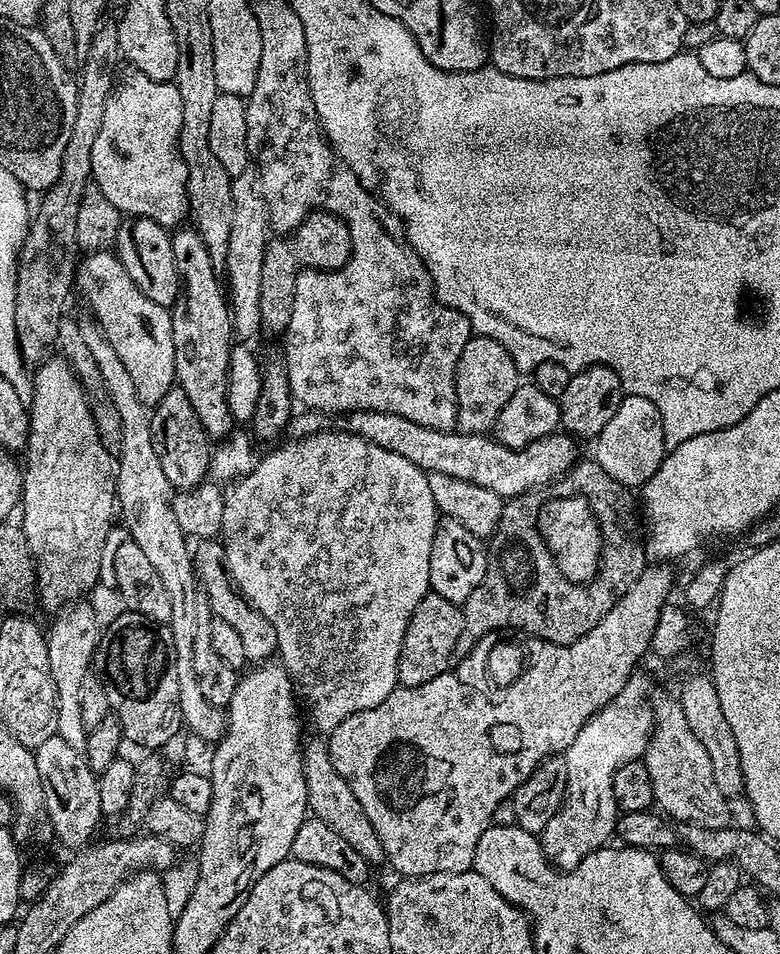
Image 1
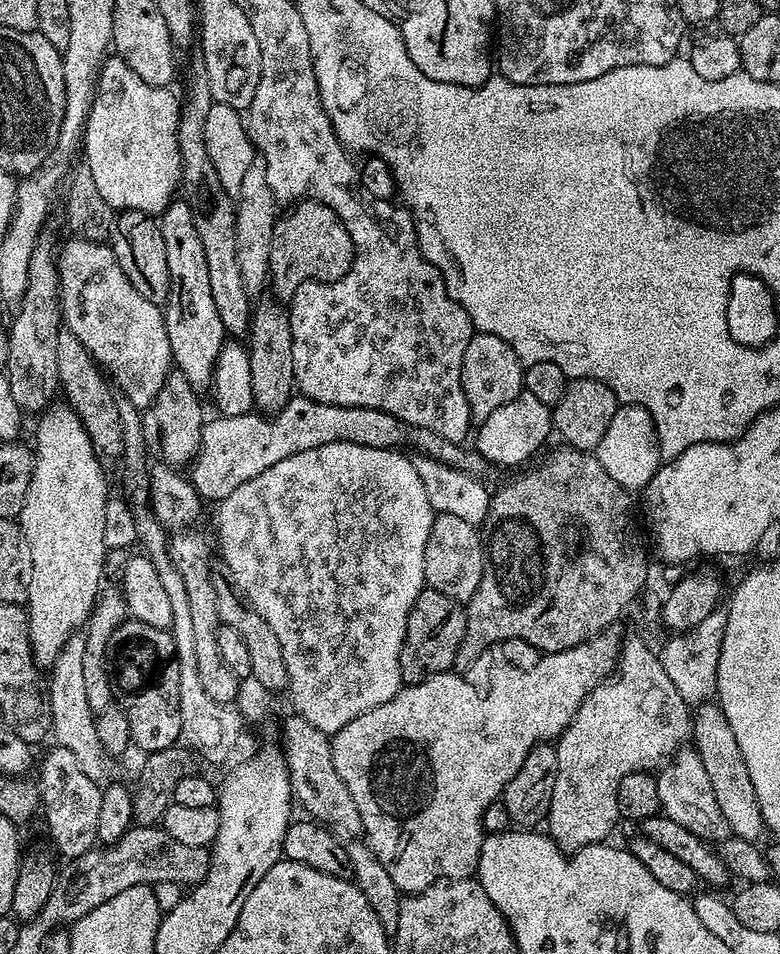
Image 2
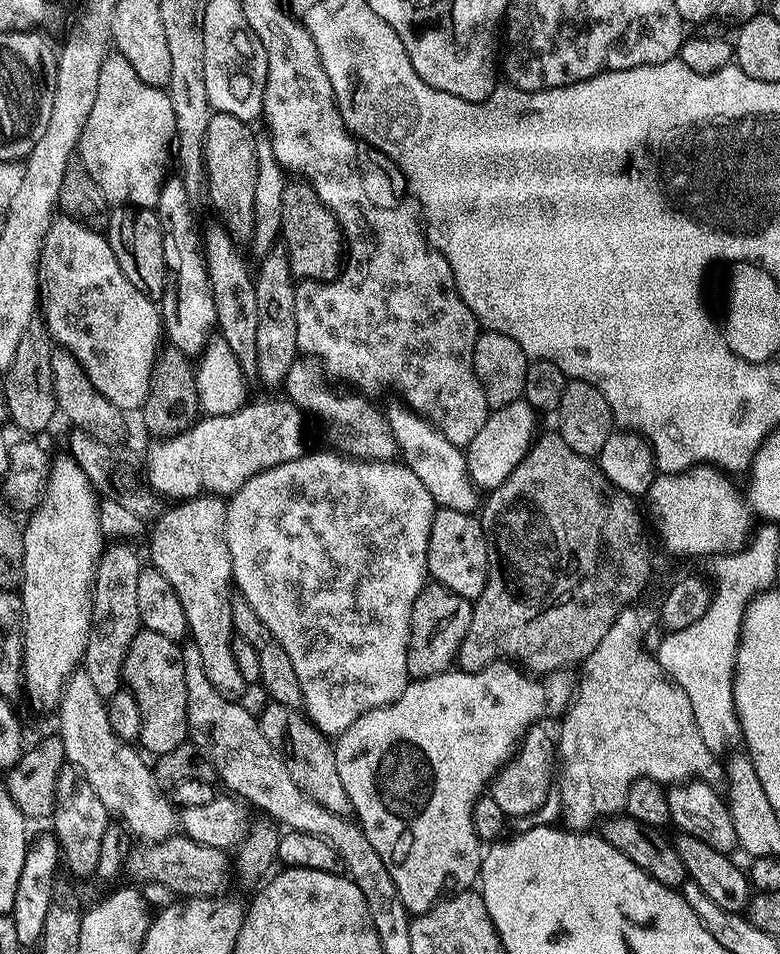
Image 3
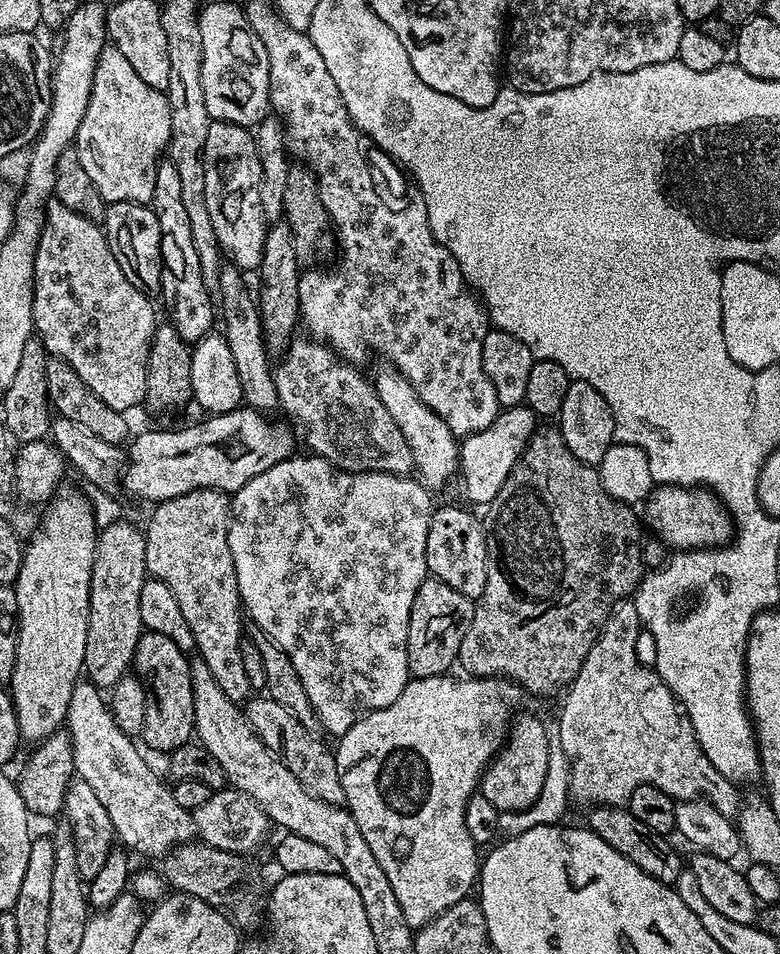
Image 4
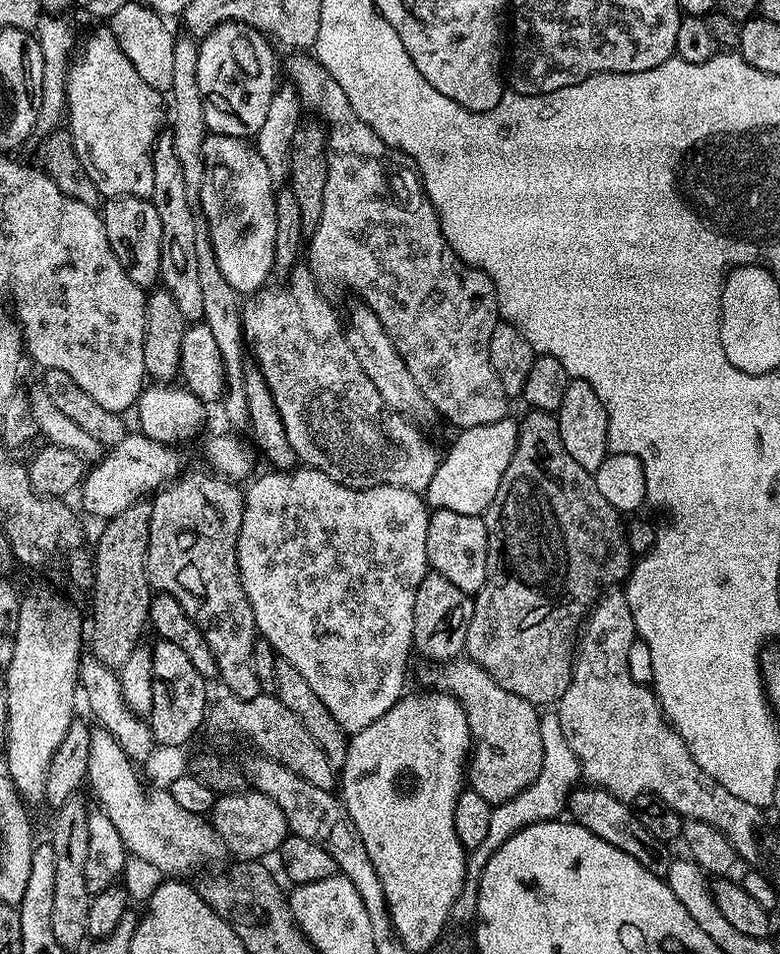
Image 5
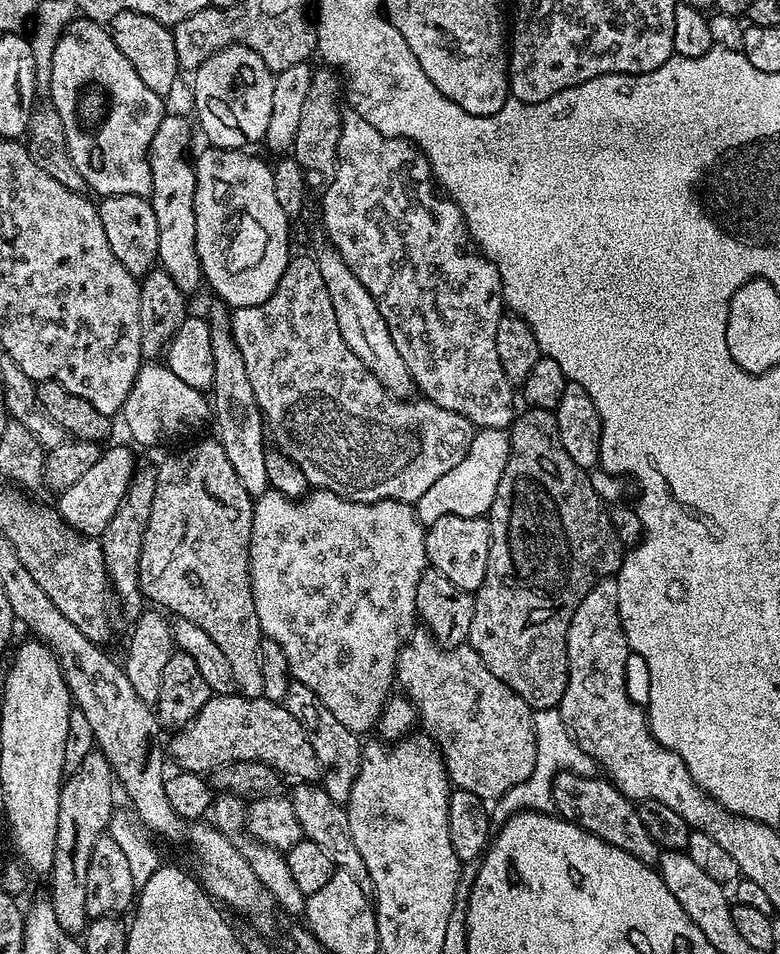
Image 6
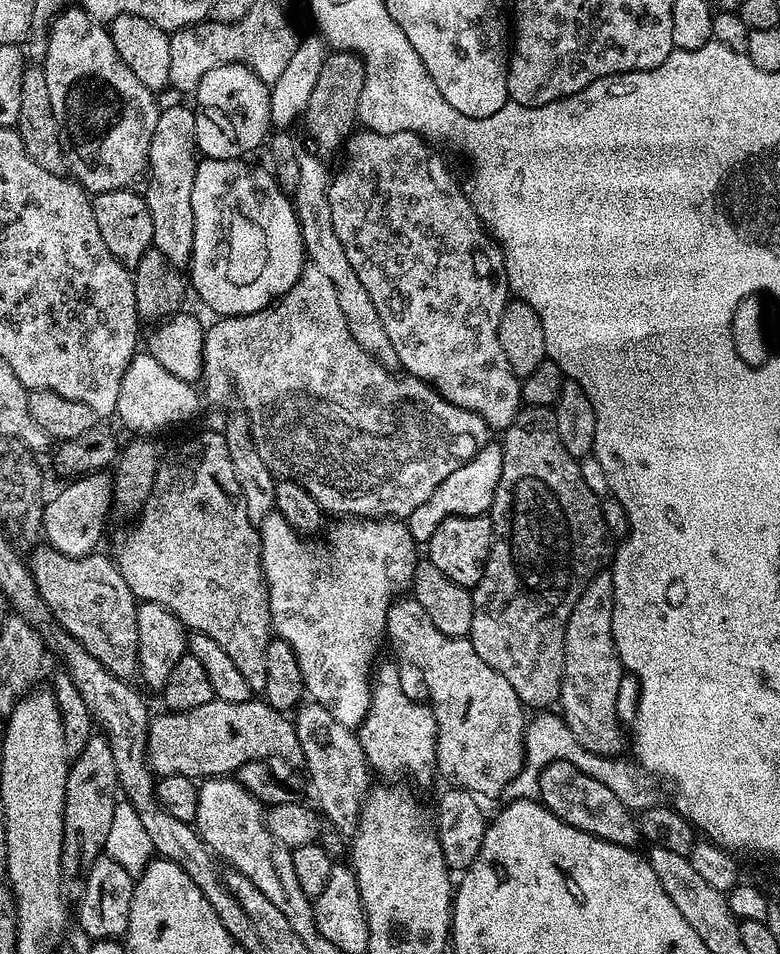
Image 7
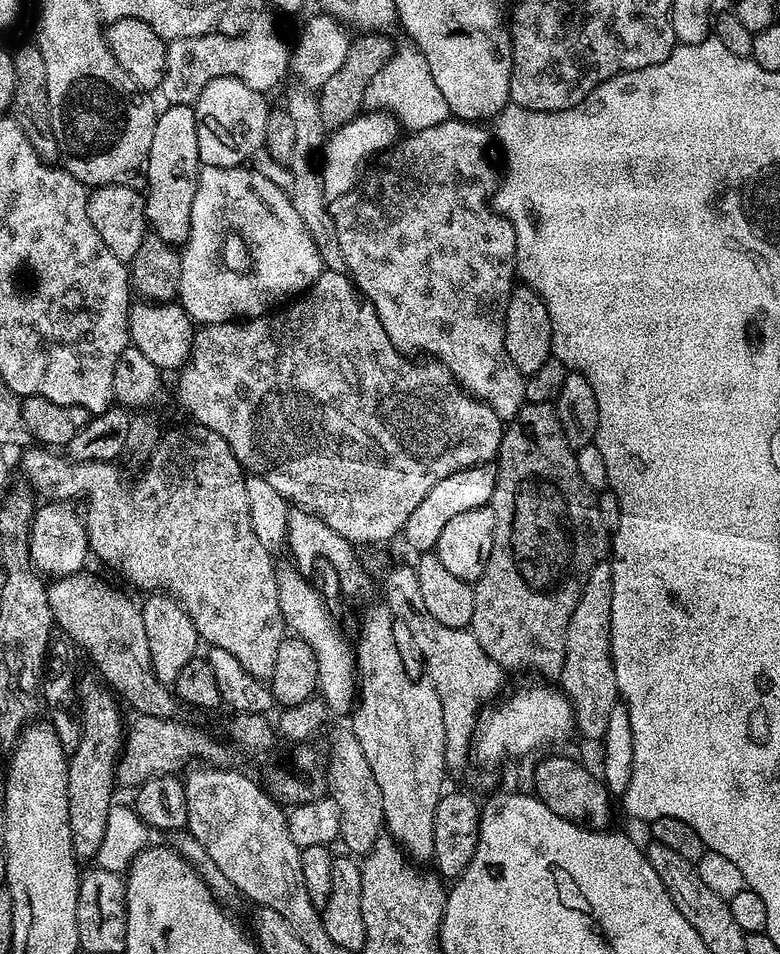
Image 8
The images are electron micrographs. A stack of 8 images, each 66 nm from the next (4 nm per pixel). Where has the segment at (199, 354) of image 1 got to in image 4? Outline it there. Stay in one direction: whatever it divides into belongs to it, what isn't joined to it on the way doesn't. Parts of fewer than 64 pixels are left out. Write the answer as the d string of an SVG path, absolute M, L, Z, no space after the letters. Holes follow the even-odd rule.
M161 159L154 178L154 194L151 208L158 218L162 234L162 301L168 307L170 323L174 330L187 342L200 340L213 331L212 319L217 319L213 293L206 290L206 272L198 260L198 250L194 250L194 234L190 230L190 217L182 203L182 185L178 170L172 161Z

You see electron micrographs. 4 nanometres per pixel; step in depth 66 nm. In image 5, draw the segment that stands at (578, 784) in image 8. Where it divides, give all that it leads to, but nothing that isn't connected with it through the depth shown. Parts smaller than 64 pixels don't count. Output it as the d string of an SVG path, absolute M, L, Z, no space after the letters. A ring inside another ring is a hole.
M576 786L569 791L567 815L572 815L569 817L586 830L590 830L590 834L602 838L602 842L610 842L610 846L618 846L622 854L630 854L630 858L634 858L634 862L640 863L641 866L646 866L650 874L661 878L667 877L674 856L664 849L667 848L665 841L654 838L654 834L650 834L650 830L646 830L646 826L638 822L635 811L625 801L614 798L614 794L601 788L583 787Z

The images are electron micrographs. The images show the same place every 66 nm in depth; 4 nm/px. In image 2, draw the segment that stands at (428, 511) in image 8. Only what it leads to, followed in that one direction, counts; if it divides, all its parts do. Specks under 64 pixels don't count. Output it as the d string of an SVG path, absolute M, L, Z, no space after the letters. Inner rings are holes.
M519 392L513 400L506 402L506 406L498 406L498 410L490 414L490 418L479 421L474 432L475 451L479 452L489 465L501 464L504 468L519 469L533 459L531 456L547 442L548 435L553 435L552 414L553 409L549 404L534 398L534 394Z

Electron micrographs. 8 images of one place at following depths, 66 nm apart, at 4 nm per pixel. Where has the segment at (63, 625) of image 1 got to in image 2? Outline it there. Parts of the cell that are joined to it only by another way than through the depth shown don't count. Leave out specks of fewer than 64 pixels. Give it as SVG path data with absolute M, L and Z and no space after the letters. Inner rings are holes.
M77 634L68 640L62 654L58 654L58 658L50 669L52 681L50 679L47 681L46 691L52 707L51 735L54 740L56 736L55 743L59 747L70 750L70 754L74 754L74 758L78 758L78 766L82 766L82 770L86 770L86 774L90 774L90 778L104 782L109 779L107 776L112 772L113 761L98 738L97 713L92 711L90 701L86 698L86 658L84 657L86 646L84 639L83 635Z

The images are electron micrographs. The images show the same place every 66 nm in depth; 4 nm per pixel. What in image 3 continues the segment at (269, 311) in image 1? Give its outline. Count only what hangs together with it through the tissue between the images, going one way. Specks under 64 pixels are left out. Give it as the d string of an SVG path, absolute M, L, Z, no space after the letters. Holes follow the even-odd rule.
M288 182L282 190L282 244L286 249L288 266L297 281L318 280L327 282L335 280L342 271L342 261L346 256L346 237L340 227L340 219L336 217L318 198L318 194L307 182Z

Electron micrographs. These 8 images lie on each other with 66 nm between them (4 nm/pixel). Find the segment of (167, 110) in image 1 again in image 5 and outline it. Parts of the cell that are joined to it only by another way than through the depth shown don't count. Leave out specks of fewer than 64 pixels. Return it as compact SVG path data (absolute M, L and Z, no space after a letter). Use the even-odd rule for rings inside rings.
M104 26L97 32L92 32L84 40L84 49L71 61L67 80L65 82L65 90L67 92L67 113L66 128L72 133L72 145L78 154L78 162L82 162L82 166L86 166L86 174L90 174L90 182L94 182L94 186L98 186L101 197L111 198L114 196L142 196L151 197L154 190L154 166L152 165L152 148L156 145L156 138L162 131L162 125L166 120L166 100L158 90L154 90L154 86L146 86L146 82L142 82L142 78L138 75L138 70L134 70L134 66L130 62L130 58L126 58L126 54L122 54L122 46L118 46L118 42L114 38L111 27Z

